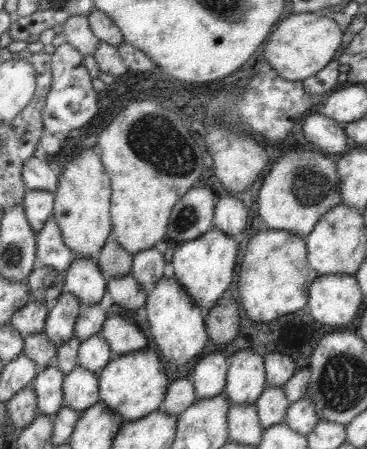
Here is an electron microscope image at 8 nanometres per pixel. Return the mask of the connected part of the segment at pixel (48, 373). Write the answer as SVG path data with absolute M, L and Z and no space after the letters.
M57 366L45 367L39 371L32 385L36 391L40 414L52 417L64 407L64 378L65 374Z

